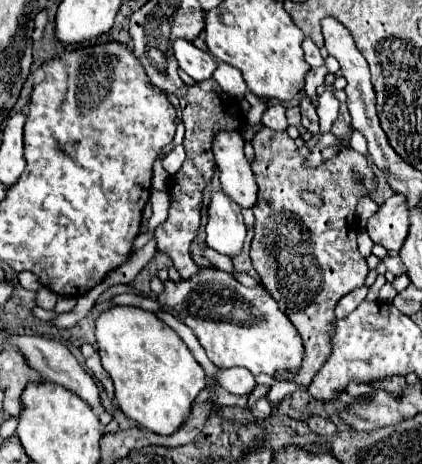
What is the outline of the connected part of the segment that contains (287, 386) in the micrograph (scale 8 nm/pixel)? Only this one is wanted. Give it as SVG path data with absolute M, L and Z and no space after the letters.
M274 381L267 394L267 398L272 404L276 404L286 395L293 394L296 390L300 390L300 388L308 388L308 386L298 386L297 384L288 381Z

